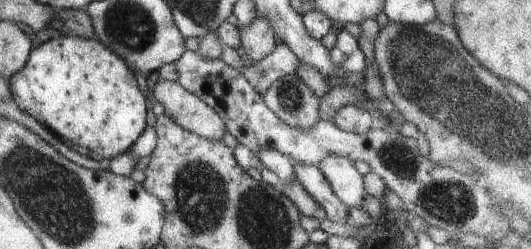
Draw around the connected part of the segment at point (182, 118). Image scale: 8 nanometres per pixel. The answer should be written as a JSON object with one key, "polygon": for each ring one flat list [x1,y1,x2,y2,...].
{"polygon":[[160,80,154,87,152,95,156,102,164,106,164,115,174,119,174,123,191,131,196,135,202,136,207,140,221,141,227,131,220,115,209,105,206,105,197,95,190,93,180,83,171,80]]}

